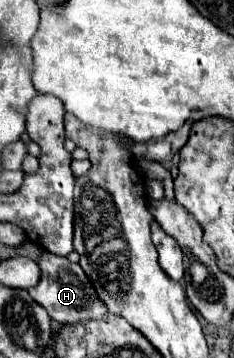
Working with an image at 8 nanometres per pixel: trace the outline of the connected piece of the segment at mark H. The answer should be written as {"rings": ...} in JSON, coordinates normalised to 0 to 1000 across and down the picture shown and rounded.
{"rings":[[[179,704],[171,721],[154,721],[154,737],[171,743],[171,788],[120,810],[128,827],[214,877],[222,894],[256,905],[325,905],[350,894],[393,894],[419,883],[453,883],[453,860],[436,860],[436,844],[419,838],[402,799],[350,760],[342,737],[308,737],[274,715],[239,715],[222,704]]]}

